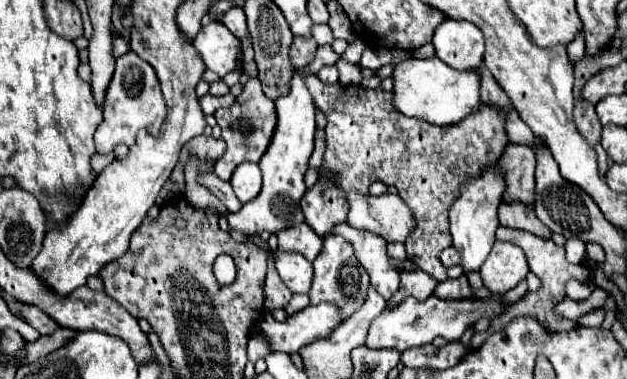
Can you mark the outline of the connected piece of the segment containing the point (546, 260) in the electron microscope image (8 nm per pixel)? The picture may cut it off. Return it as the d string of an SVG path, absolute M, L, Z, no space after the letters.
M499 227L499 229L497 229L497 239L501 239L501 241L511 241L511 243L519 245L519 247L525 251L525 255L527 255L527 259L529 259L529 269L531 269L533 273L537 273L537 277L541 279L541 287L539 287L537 291L527 291L517 303L513 303L511 307L507 307L507 311L505 311L503 315L499 315L495 321L491 321L491 327L489 327L487 331L475 333L473 339L471 339L471 347L477 349L477 347L491 335L491 331L501 329L511 317L517 317L517 315L535 315L535 317L541 321L541 325L547 327L549 331L567 331L567 329L577 327L577 321L569 321L569 319L557 315L557 313L555 313L555 305L561 303L561 301L567 297L565 285L567 285L569 279L577 279L577 281L581 281L581 283L587 283L587 281L589 281L589 277L591 277L589 265L585 265L585 263L579 263L579 265L569 263L569 261L565 259L565 249L563 249L563 247L557 247L553 241L539 239L537 235L527 233L527 231Z

